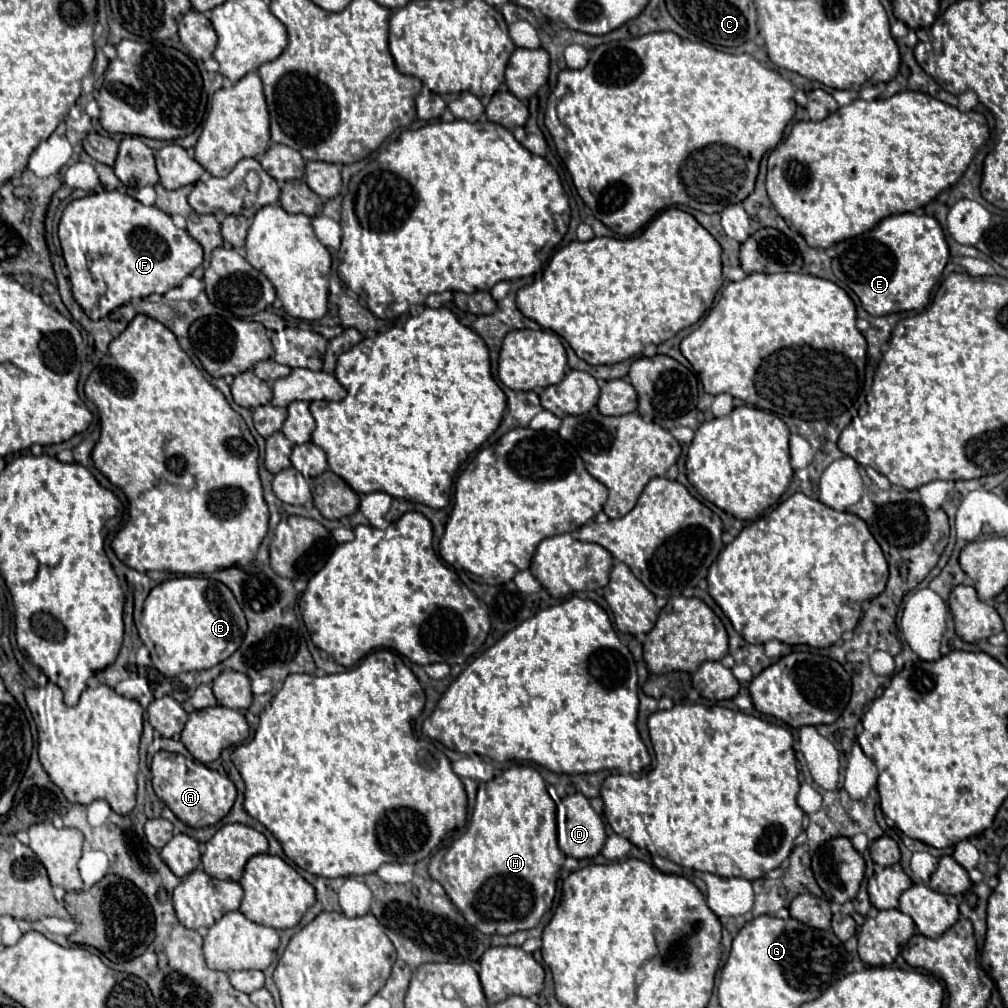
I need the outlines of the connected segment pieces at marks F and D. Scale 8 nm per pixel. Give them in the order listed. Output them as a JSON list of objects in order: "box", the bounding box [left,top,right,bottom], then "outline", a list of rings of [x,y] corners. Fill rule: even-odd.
[{"box":[59,191,203,319],"outline":[[[117,191],[91,193],[71,201],[59,221],[59,241],[69,269],[73,297],[91,319],[101,319],[131,299],[149,297],[151,293],[163,295],[165,291],[179,287],[203,261],[201,245],[185,229],[179,229],[167,213]]]},{"box":[547,786,607,859],"outline":[[[548,786],[547,791],[550,797],[556,802],[556,820],[557,820],[557,838],[561,851],[566,856],[575,857],[575,859],[587,859],[587,857],[595,857],[607,835],[605,835],[605,827],[601,817],[593,811],[593,807],[589,805],[589,799],[581,793],[573,793],[563,798],[556,795],[554,786]]]}]

